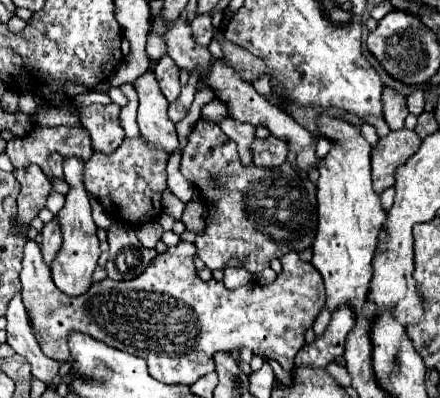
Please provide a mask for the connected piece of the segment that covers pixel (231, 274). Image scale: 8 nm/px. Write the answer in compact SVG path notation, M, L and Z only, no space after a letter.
M227 268L225 270L225 278L223 278L223 284L227 288L239 288L239 286L245 286L251 282L253 276L247 272L247 270L237 270L237 268Z

